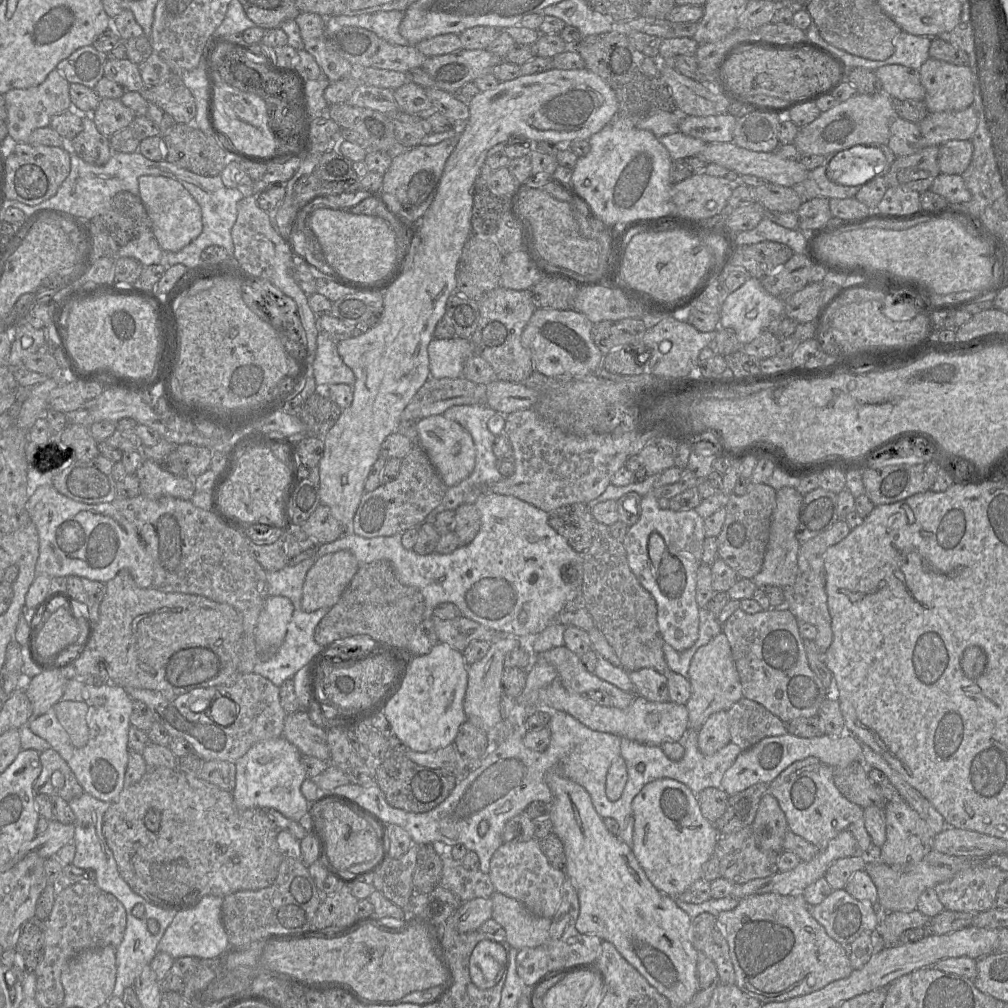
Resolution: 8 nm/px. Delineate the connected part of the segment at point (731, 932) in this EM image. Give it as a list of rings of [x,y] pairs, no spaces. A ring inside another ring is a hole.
[[[801,892],[788,895],[757,894],[739,900],[733,910],[719,913],[717,920],[729,945],[736,976],[735,985],[747,996],[758,1000],[761,1004],[783,1002],[820,990],[852,973],[853,968],[843,945],[831,938],[825,928],[812,916]]]

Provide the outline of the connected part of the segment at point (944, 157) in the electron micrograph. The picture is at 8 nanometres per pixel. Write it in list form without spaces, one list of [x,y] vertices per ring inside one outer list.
[[[950,140],[941,144],[938,150],[940,173],[961,175],[968,167],[972,153],[970,140]]]

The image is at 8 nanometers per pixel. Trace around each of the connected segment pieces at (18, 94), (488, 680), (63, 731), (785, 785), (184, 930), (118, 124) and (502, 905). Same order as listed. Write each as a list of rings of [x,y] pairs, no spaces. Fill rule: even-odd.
[[[52,70],[39,85],[26,89],[11,89],[4,94],[7,110],[7,131],[9,143],[27,144],[31,133],[49,127],[51,119],[68,109],[72,109],[69,83],[57,70]]]
[[[499,636],[491,642],[486,655],[479,661],[468,665],[468,683],[464,697],[464,711],[467,719],[488,732],[501,720],[500,701],[503,696],[502,673],[504,671],[505,656],[513,649],[524,646],[528,639],[513,636]]]
[[[71,677],[61,699],[46,713],[34,716],[27,725],[60,754],[85,792],[112,802],[124,787],[132,701],[126,689],[119,685],[91,685]]]
[[[807,757],[792,763],[769,784],[769,792],[784,812],[788,830],[820,850],[825,849],[829,841],[842,831],[849,831],[854,836],[860,854],[871,849],[872,841],[865,828],[863,809],[840,793],[834,783],[833,768],[818,758]]]
[[[206,895],[196,905],[177,911],[160,940],[156,952],[166,952],[174,959],[184,956],[218,958],[230,946],[222,922],[223,899],[224,897]]]
[[[100,98],[98,106],[91,113],[91,117],[97,130],[104,136],[111,137],[130,126],[135,115],[120,99]]]
[[[494,892],[490,898],[493,905],[491,919],[497,921],[505,929],[506,940],[512,947],[517,949],[537,947],[543,945],[549,939],[552,922],[550,918],[535,916],[518,900],[500,892]]]

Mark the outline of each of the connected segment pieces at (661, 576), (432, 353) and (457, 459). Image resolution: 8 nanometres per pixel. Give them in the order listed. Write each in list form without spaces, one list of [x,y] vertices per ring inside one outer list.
[[[667,547],[657,568],[657,582],[667,597],[678,597],[686,584],[685,569],[681,561]]]
[[[436,339],[428,344],[430,376],[436,379],[462,376],[464,361],[474,354],[470,339]]]
[[[443,414],[430,415],[418,421],[419,445],[447,487],[452,487],[467,478],[475,467],[476,451],[469,432],[459,423]]]

